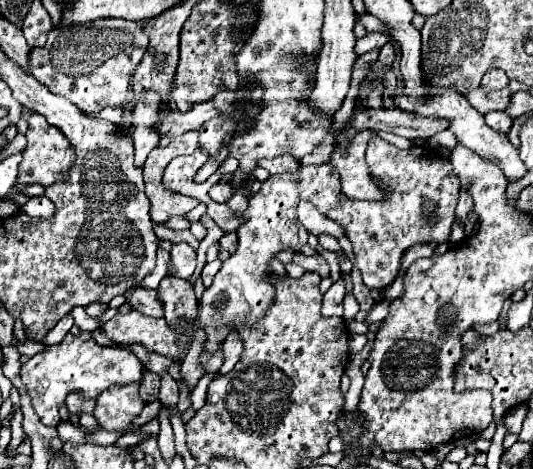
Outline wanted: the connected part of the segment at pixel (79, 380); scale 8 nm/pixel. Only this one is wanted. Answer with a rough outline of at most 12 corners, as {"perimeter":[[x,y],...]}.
{"perimeter":[[66,334],[20,370],[44,426],[66,396],[142,378],[122,346]]}

